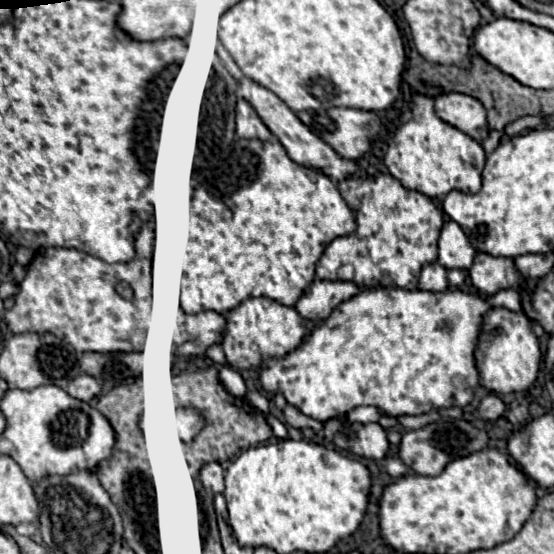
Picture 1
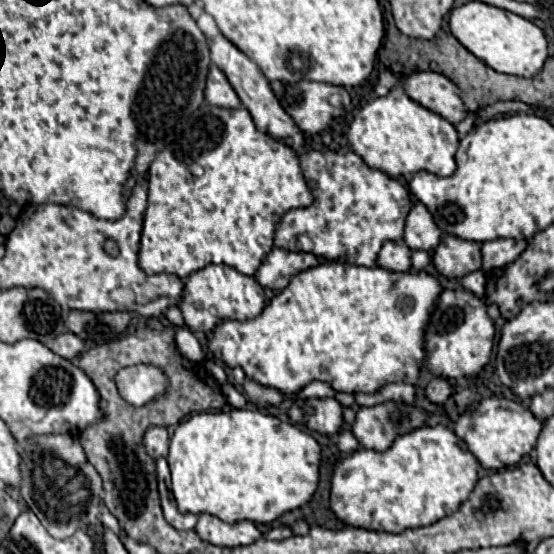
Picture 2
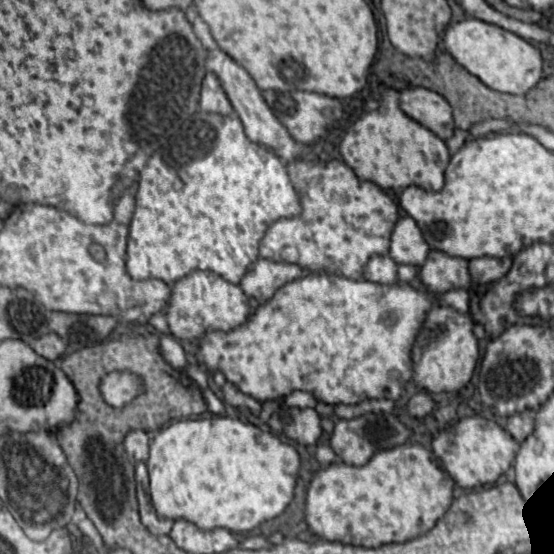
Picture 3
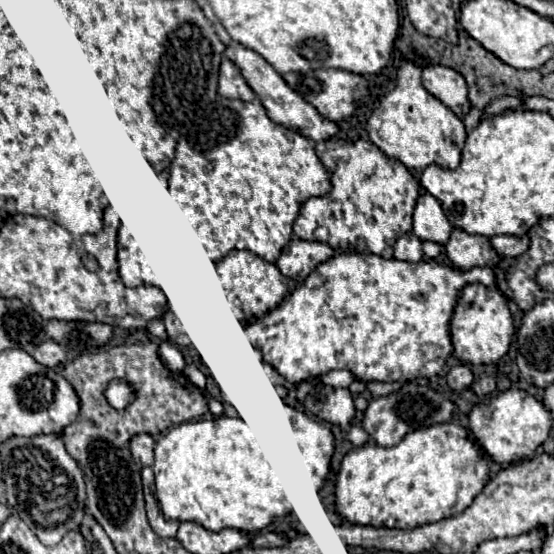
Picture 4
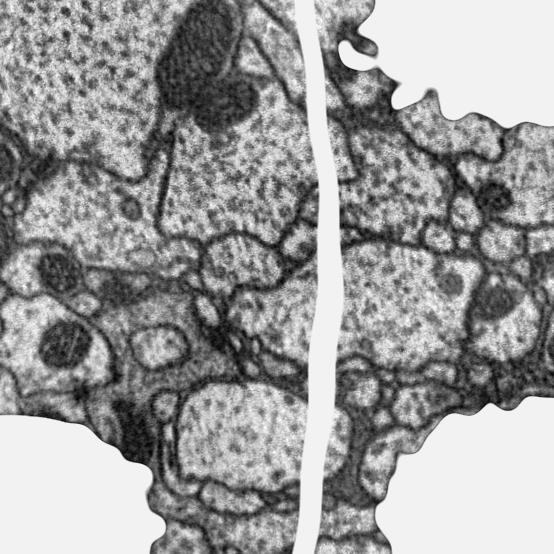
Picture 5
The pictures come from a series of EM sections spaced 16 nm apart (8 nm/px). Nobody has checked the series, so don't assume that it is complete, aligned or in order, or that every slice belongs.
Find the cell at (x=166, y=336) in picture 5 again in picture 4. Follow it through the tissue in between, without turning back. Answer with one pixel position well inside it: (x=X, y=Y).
(x=120, y=394)

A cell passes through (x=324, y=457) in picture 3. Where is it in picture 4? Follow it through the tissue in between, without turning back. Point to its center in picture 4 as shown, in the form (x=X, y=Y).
(x=358, y=437)

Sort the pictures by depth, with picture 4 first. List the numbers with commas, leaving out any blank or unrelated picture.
4, 1, 3, 2, 5

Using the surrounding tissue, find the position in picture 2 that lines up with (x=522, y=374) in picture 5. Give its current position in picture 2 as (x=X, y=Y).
(x=478, y=389)

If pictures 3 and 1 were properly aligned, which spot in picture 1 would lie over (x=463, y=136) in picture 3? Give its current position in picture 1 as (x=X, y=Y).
(x=498, y=137)

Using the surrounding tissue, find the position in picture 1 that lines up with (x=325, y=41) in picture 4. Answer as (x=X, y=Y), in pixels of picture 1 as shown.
(x=331, y=79)

